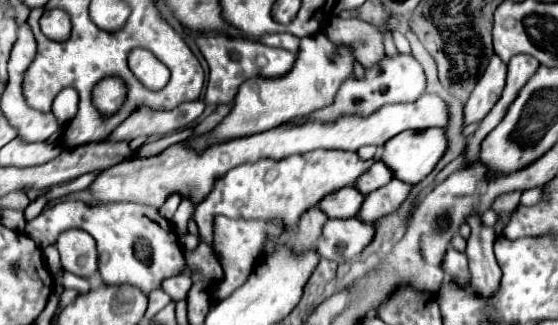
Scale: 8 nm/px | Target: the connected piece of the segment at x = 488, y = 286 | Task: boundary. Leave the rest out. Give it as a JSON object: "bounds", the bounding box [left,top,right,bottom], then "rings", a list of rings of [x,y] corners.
{"bounds":[467,215,501,297],"rings":[[[469,215],[467,223],[471,227],[471,235],[467,239],[467,257],[469,257],[469,273],[471,287],[481,297],[489,297],[497,293],[501,269],[493,255],[495,229],[483,225],[481,215]]]}

